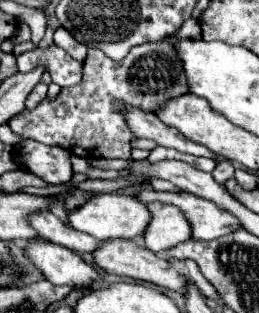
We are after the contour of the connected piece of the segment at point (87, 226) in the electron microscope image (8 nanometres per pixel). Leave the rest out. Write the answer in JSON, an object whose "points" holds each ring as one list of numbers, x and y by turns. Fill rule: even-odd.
{"points":[[112,192,102,193,92,197,90,201,86,201,80,209,72,211,68,215,68,221,72,223,72,227,76,227,76,231,88,233,100,241,108,241,108,239,138,239,144,235,148,223,150,223,150,211,144,203,140,203,136,197,132,195,124,195,124,193]]}

